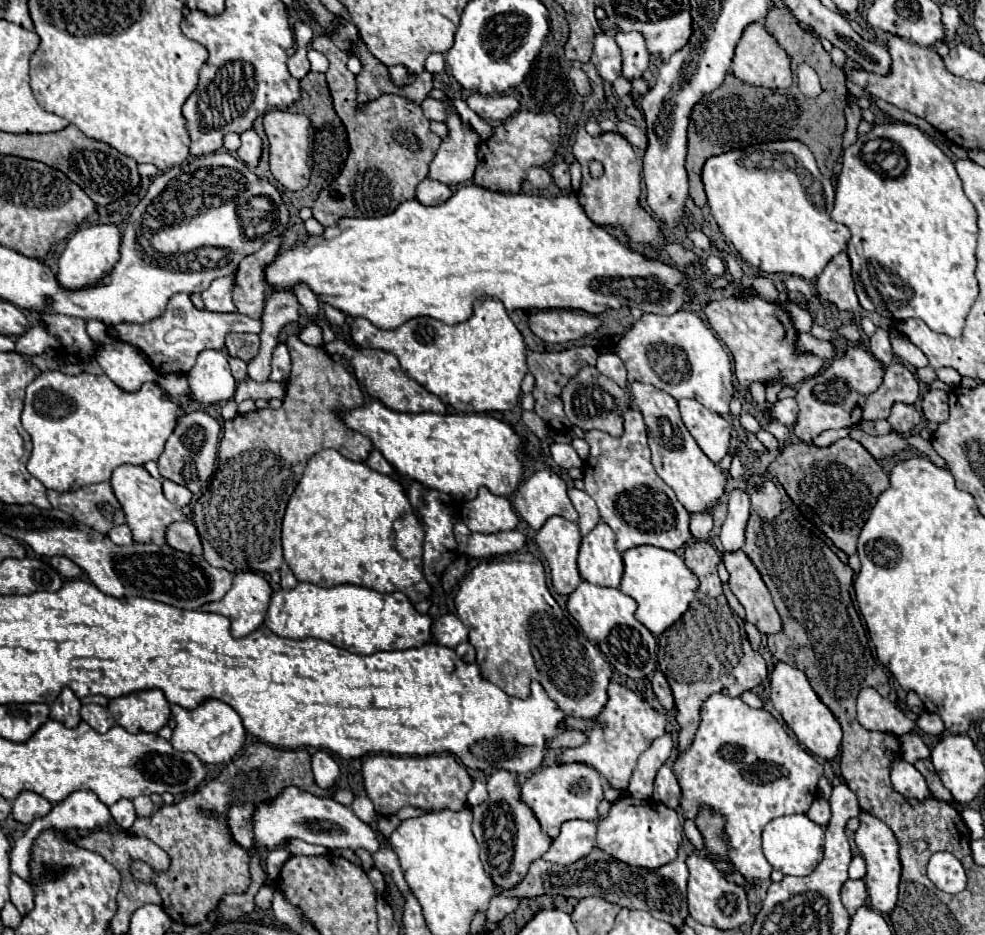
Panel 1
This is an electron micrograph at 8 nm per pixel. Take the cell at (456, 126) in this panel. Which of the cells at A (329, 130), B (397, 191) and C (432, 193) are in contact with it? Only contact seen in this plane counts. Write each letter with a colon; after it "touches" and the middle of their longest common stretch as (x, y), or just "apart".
A: apart
B: touches (433, 158)
C: touches (440, 182)

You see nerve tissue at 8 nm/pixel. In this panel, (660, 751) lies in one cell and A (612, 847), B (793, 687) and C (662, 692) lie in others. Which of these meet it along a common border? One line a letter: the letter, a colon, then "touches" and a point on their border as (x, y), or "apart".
A: touches (637, 797)
B: apart
C: apart

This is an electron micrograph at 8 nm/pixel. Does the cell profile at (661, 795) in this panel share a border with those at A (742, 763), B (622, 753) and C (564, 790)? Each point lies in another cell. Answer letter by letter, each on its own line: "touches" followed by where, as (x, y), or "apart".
A: touches (678, 784)
B: apart
C: apart

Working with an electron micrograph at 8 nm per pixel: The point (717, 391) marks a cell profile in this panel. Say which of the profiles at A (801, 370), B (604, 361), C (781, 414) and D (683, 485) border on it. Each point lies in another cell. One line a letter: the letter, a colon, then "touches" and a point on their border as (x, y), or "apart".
A: touches (717, 336)
B: touches (624, 365)
C: apart
D: touches (656, 388)

